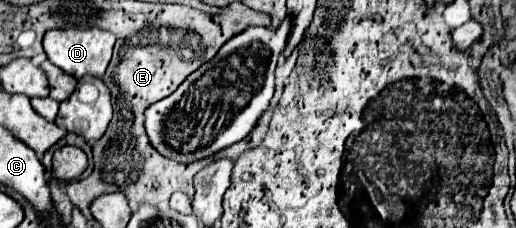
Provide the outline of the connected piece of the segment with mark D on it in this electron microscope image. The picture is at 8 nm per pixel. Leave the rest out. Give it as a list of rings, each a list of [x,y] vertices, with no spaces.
[[[51,29],[49,33],[45,33],[43,39],[43,47],[49,61],[59,69],[63,69],[67,75],[73,75],[75,79],[81,79],[85,75],[101,77],[111,61],[113,45],[115,35],[103,29],[61,29],[61,31]]]

